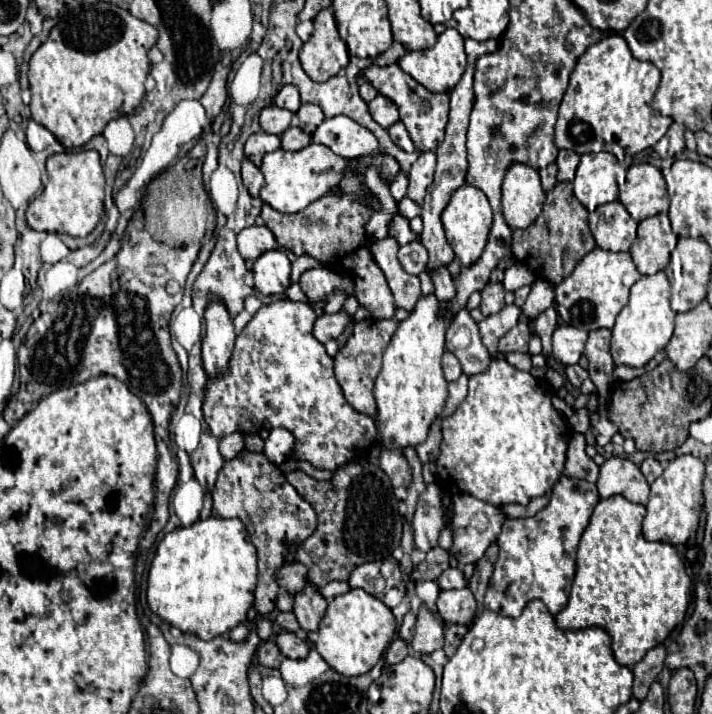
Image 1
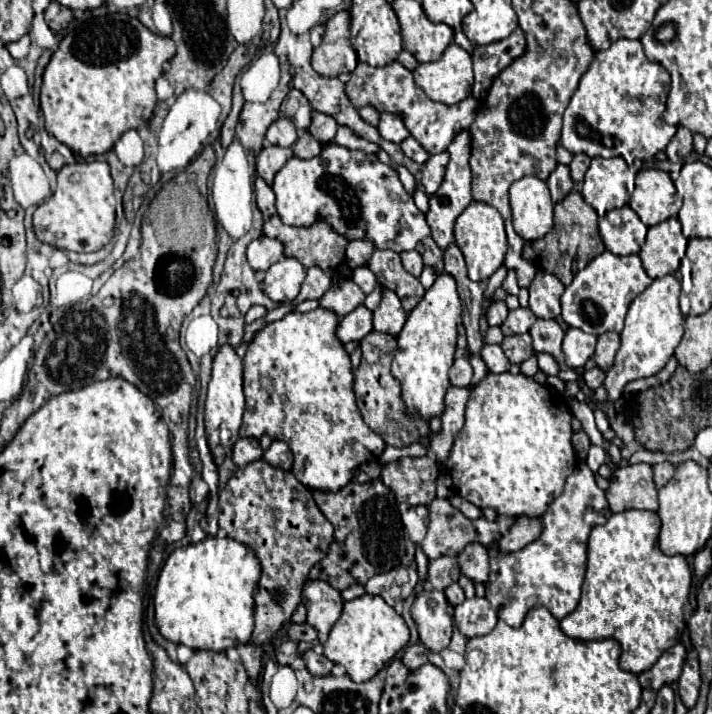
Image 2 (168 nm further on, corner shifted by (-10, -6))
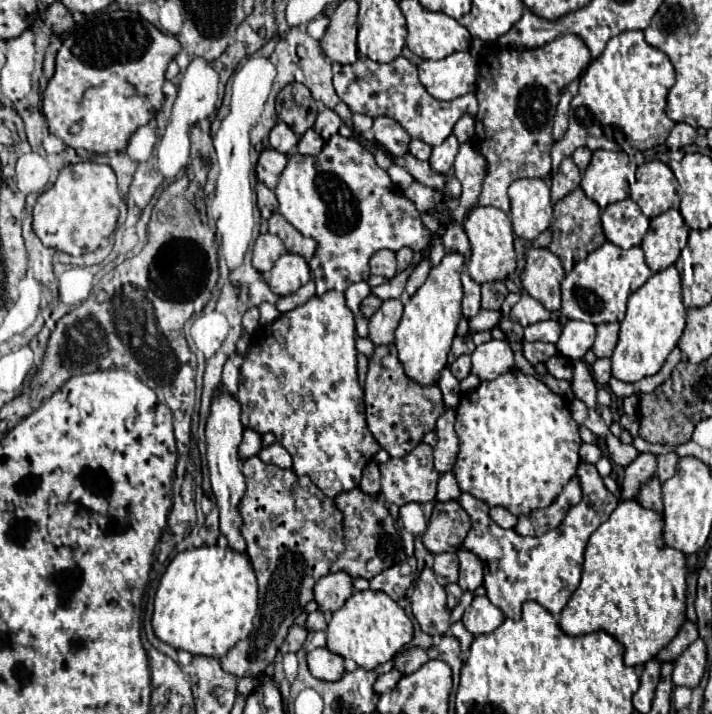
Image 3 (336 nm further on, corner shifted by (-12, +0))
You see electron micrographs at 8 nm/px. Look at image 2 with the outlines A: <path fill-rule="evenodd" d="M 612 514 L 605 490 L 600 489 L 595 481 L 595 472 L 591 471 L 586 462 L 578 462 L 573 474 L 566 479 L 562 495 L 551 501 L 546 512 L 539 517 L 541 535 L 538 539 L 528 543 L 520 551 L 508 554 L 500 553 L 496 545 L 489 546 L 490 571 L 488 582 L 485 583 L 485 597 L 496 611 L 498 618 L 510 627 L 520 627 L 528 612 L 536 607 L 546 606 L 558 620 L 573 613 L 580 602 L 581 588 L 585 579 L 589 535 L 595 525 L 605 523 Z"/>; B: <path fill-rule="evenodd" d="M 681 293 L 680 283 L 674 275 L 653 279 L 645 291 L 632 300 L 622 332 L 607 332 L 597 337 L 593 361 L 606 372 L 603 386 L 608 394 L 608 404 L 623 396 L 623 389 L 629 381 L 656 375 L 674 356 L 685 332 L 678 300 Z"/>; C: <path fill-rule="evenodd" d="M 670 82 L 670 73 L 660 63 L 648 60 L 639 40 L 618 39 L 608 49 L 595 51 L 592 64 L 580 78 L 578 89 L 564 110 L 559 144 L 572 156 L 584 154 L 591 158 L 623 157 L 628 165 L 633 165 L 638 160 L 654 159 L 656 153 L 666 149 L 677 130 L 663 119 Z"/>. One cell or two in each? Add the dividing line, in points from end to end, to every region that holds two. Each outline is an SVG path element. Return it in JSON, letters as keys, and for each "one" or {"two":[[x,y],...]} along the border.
{"A":"one","B":{"two":[[619,334],[619,347],[615,353],[613,365],[607,372]]},"C":"one"}

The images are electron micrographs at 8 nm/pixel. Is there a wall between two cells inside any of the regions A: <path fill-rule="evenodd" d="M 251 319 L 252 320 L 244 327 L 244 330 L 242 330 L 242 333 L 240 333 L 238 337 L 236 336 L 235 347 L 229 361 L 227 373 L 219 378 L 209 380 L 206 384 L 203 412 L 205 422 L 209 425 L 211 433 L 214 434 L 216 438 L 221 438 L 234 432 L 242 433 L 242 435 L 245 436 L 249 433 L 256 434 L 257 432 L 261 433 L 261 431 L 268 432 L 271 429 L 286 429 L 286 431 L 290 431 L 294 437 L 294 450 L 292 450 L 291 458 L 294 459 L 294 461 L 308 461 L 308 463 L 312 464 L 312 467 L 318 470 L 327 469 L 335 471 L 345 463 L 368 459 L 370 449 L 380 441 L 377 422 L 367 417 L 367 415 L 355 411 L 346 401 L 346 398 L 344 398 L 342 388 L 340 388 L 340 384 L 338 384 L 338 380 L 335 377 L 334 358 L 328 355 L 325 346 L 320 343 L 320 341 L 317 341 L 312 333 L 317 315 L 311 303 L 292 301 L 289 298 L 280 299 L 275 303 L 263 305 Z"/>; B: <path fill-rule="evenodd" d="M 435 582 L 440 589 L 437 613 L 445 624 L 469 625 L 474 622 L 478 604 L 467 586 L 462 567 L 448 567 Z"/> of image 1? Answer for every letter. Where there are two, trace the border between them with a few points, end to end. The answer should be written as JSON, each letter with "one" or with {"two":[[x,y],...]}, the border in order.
{"A":"one","B":{"two":[[467,586],[453,589],[440,590]]}}

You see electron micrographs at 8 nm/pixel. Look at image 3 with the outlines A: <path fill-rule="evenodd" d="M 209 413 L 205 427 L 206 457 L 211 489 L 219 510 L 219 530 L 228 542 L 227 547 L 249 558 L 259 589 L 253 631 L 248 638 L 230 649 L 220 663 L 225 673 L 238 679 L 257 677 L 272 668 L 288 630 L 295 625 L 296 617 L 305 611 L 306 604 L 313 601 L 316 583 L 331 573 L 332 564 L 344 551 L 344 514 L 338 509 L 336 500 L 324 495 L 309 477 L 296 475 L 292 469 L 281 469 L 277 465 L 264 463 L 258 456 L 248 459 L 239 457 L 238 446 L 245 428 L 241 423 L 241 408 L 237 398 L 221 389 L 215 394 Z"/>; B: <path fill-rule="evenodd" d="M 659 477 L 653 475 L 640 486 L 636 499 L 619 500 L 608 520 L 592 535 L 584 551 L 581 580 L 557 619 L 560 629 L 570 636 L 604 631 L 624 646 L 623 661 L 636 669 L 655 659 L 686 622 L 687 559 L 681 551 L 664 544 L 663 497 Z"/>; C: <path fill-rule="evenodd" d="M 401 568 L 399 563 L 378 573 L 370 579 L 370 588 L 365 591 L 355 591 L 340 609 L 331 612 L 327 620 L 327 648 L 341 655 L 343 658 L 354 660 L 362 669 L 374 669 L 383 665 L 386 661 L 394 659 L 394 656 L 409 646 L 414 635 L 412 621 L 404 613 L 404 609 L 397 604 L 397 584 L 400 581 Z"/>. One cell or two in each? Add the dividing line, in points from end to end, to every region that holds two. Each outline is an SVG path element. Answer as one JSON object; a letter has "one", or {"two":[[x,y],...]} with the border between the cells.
{"A":{"two":[[242,459],[240,469],[246,487],[238,509],[243,522],[242,536],[248,556]]},"B":{"two":[[635,499],[641,506],[649,508],[662,516]]},"C":{"two":[[368,588],[381,590],[396,599]]}}

